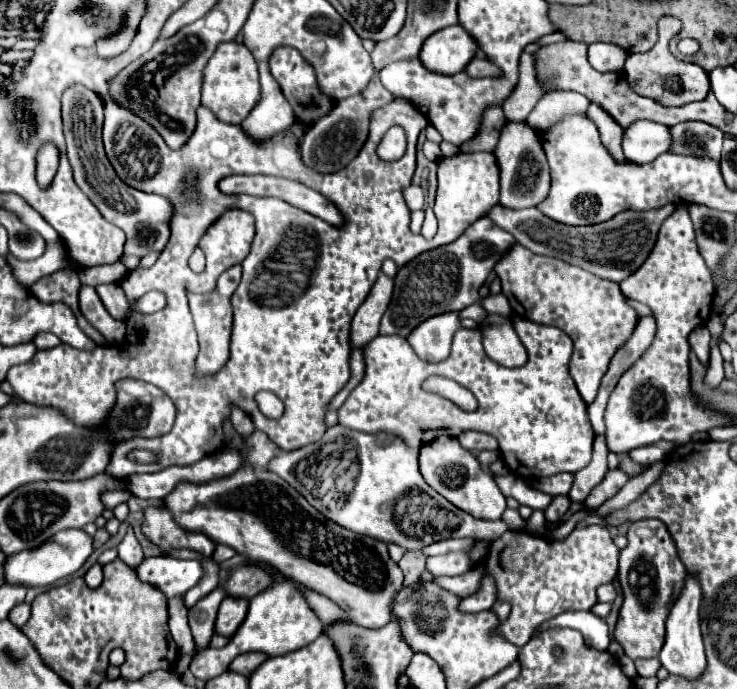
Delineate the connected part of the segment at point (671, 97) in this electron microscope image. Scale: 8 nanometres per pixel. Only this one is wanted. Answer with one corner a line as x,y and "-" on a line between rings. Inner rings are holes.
672,16
660,18
660,22
658,22
660,38
658,38
656,46
644,54
630,54
626,60
626,66
624,66
624,74
626,74
626,80
630,82
630,88
642,96
662,102
664,106
684,106
688,102
704,100
710,90
708,74
698,64
678,60
676,56
670,54
668,42
678,30
680,30
680,22
676,18
672,18

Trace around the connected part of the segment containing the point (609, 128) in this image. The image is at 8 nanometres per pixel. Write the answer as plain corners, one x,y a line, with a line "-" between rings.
590,103
586,114
588,114
590,120
596,124
604,148
610,152
610,156
614,156
614,160
620,160
620,162
622,162
622,160
624,160
622,146
620,146
622,126
618,126
600,106
596,106
594,103

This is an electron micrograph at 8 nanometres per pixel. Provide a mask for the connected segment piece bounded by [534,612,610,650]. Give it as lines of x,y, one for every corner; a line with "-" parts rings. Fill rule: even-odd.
562,612
562,616
554,616
554,620
546,620
546,624
538,626
534,634
546,632
546,628
574,628
582,632
586,644
598,650
606,650
610,644
610,632
602,618
592,612

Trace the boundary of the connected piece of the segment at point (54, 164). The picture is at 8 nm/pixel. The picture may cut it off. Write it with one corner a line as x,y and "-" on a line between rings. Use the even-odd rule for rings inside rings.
50,143
44,144
36,158
36,180
41,188
47,188
58,170
58,150

